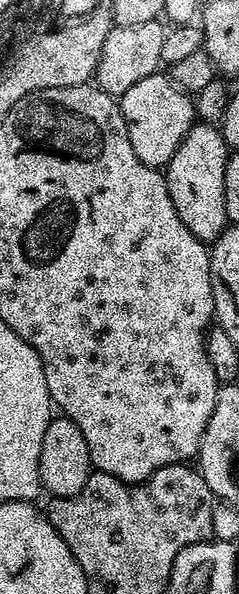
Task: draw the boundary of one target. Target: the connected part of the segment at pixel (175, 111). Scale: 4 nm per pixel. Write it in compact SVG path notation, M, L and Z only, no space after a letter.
M163 74L142 78L142 82L134 82L130 90L119 96L120 113L124 115L126 130L130 134L130 146L134 146L134 154L138 154L146 166L160 170L168 165L170 158L174 158L182 138L186 138L198 120L192 100L189 93L177 88Z

